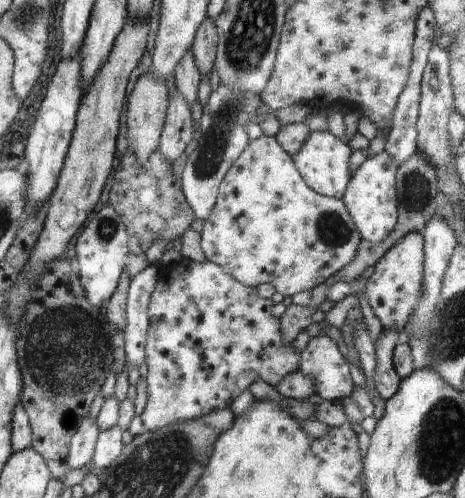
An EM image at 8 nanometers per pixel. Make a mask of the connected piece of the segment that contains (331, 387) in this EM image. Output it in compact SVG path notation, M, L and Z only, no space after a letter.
M328 335L312 337L306 348L301 353L301 365L299 370L310 374L315 378L317 392L324 400L337 402L345 397L350 397L353 391L352 377L350 377L350 366L343 357L342 346L337 345Z

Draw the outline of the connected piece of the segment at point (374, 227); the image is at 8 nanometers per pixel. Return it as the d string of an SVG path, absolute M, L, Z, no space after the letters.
M384 150L368 157L348 183L342 201L347 205L348 212L355 216L355 225L359 229L362 240L379 243L394 230L396 220L399 220L399 212L396 212L398 188L394 188L394 178L397 178L396 168L399 166L399 162Z

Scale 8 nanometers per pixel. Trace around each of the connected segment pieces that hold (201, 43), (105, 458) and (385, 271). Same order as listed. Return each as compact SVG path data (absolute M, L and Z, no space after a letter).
M207 17L200 23L198 34L191 44L194 60L203 77L210 76L212 66L218 54L219 29L216 23Z
M117 424L99 432L92 457L94 466L90 472L98 476L121 453L124 446L122 433Z
M409 232L401 241L391 246L375 264L374 273L369 277L365 293L376 316L384 329L403 331L411 319L416 303L423 292L423 260L426 258L426 242L423 234Z

